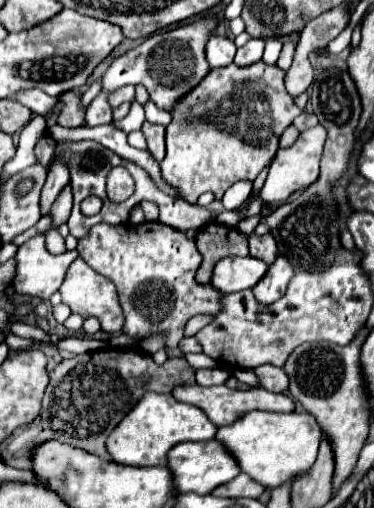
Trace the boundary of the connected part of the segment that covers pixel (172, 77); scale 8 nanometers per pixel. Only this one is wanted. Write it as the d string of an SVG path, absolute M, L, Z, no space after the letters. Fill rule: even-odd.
M206 16L160 34L156 32L148 36L140 46L118 56L102 76L100 94L92 100L92 104L86 110L86 126L110 124L112 108L108 104L108 94L126 84L146 86L152 102L160 110L170 112L170 108L174 108L174 104L178 102L178 96L186 96L186 92L190 92L190 88L196 88L196 84L200 84L202 78L210 72L210 66L206 64L206 40L214 34L216 28L218 28L218 16Z

